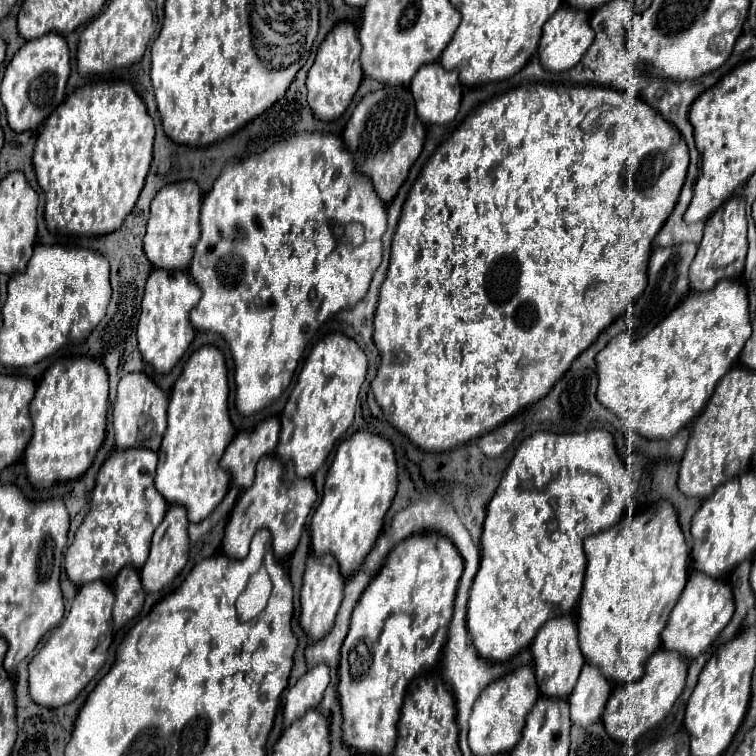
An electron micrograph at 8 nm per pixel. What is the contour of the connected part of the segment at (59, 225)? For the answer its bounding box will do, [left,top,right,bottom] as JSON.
[34,81,154,235]

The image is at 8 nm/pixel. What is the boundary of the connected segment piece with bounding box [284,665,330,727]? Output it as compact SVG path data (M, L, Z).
M318 665L298 679L298 683L286 693L286 703L284 703L286 727L294 719L302 717L308 709L318 707L318 703L322 701L324 689L328 687L328 681L330 681L330 671L326 665Z

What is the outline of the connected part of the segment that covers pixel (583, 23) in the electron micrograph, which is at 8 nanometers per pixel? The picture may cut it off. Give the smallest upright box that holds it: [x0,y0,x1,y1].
[538,7,594,71]

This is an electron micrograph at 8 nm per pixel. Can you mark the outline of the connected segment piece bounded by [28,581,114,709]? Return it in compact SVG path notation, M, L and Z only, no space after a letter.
M104 581L86 583L78 589L70 613L52 629L44 647L30 661L30 697L50 709L62 707L76 699L88 681L102 669L106 651L112 643L112 607L114 591Z

